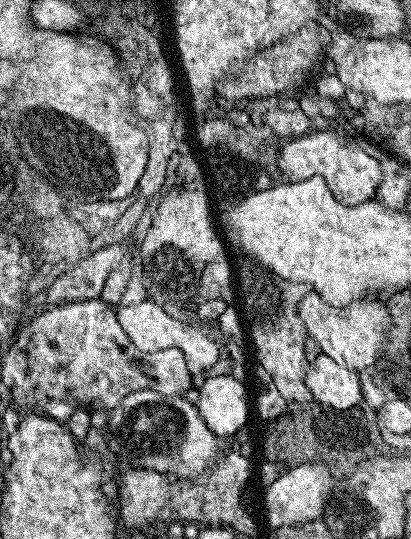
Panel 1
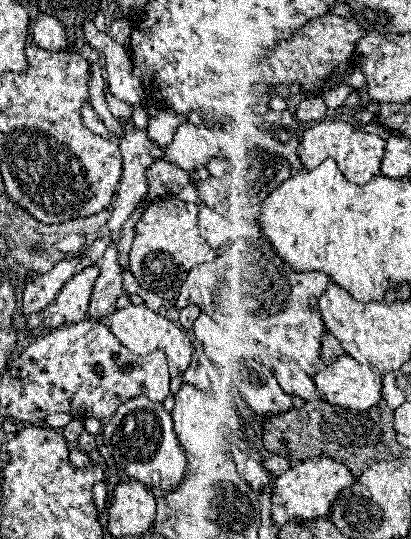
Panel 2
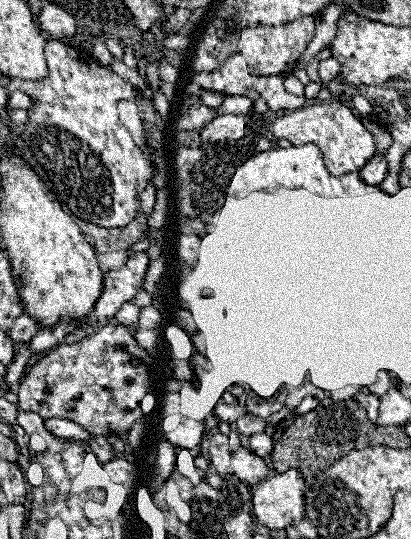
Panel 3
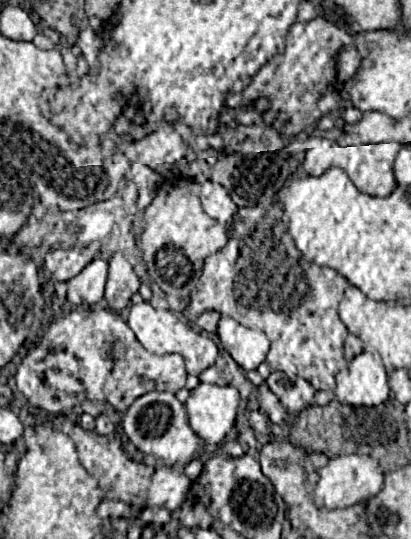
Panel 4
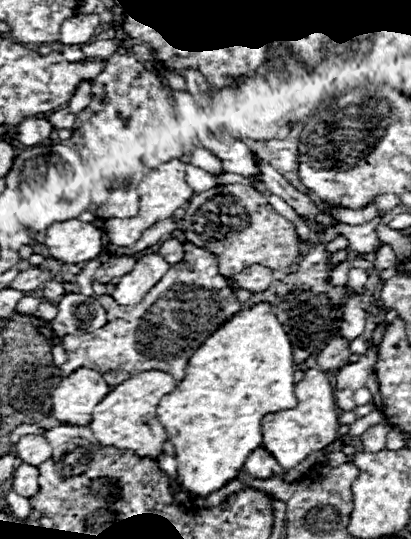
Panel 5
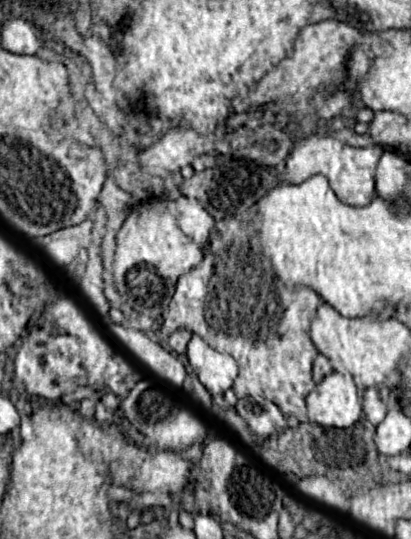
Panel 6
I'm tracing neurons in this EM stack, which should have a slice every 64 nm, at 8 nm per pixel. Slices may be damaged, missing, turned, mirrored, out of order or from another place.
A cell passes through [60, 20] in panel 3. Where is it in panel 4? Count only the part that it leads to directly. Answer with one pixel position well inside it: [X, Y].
[13, 22]

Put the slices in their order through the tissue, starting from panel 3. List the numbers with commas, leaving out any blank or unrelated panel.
3, 5, 1, 2, 6, 4

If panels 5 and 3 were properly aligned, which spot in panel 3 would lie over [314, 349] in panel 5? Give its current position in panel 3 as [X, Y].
[252, 136]

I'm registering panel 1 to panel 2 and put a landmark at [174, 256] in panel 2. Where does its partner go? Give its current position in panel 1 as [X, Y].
[185, 251]

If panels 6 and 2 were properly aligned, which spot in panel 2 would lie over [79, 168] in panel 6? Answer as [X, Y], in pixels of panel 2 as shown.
[94, 160]

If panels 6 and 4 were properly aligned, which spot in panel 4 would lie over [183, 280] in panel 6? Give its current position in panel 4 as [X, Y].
[210, 262]

